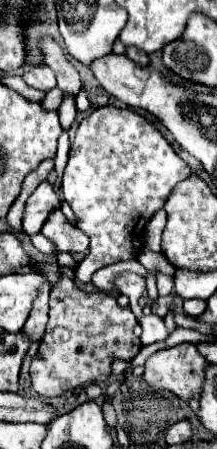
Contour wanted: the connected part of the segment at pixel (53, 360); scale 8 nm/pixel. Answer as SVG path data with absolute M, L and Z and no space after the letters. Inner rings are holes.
M60 275L50 291L50 321L30 365L32 387L42 397L58 397L84 383L106 383L114 361L130 361L138 355L140 339L132 333L137 323L130 307L122 309L116 303L116 295L84 293L72 277Z

